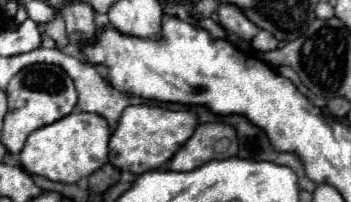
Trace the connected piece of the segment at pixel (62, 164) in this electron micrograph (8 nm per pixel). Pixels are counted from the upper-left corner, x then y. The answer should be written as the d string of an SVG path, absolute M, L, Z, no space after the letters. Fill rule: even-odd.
M73 111L71 115L33 131L19 153L17 165L31 175L39 175L49 181L77 183L107 163L107 143L109 127L103 117Z

